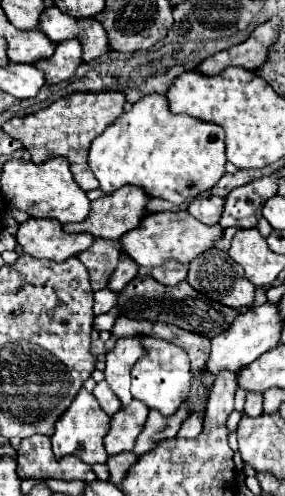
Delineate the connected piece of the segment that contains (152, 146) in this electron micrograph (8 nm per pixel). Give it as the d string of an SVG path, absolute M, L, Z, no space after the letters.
M155 95L137 101L129 113L123 113L113 125L97 135L89 149L89 167L99 179L105 195L123 185L135 185L141 187L145 195L167 199L173 205L181 205L183 201L209 191L225 175L225 163L227 159L223 153L223 129L219 129L217 125L207 125L207 121L195 121L193 117L173 115L167 109L167 97Z

